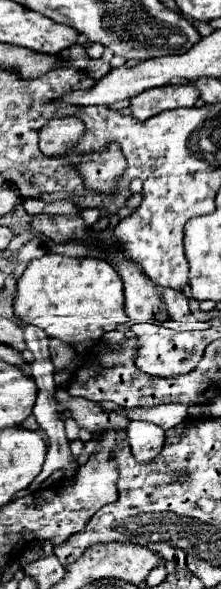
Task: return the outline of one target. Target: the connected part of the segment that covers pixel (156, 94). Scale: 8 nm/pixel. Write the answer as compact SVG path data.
M194 84L186 86L162 86L150 88L138 98L130 100L132 116L138 120L146 120L158 112L180 108L180 106L194 106L198 100L198 88Z

